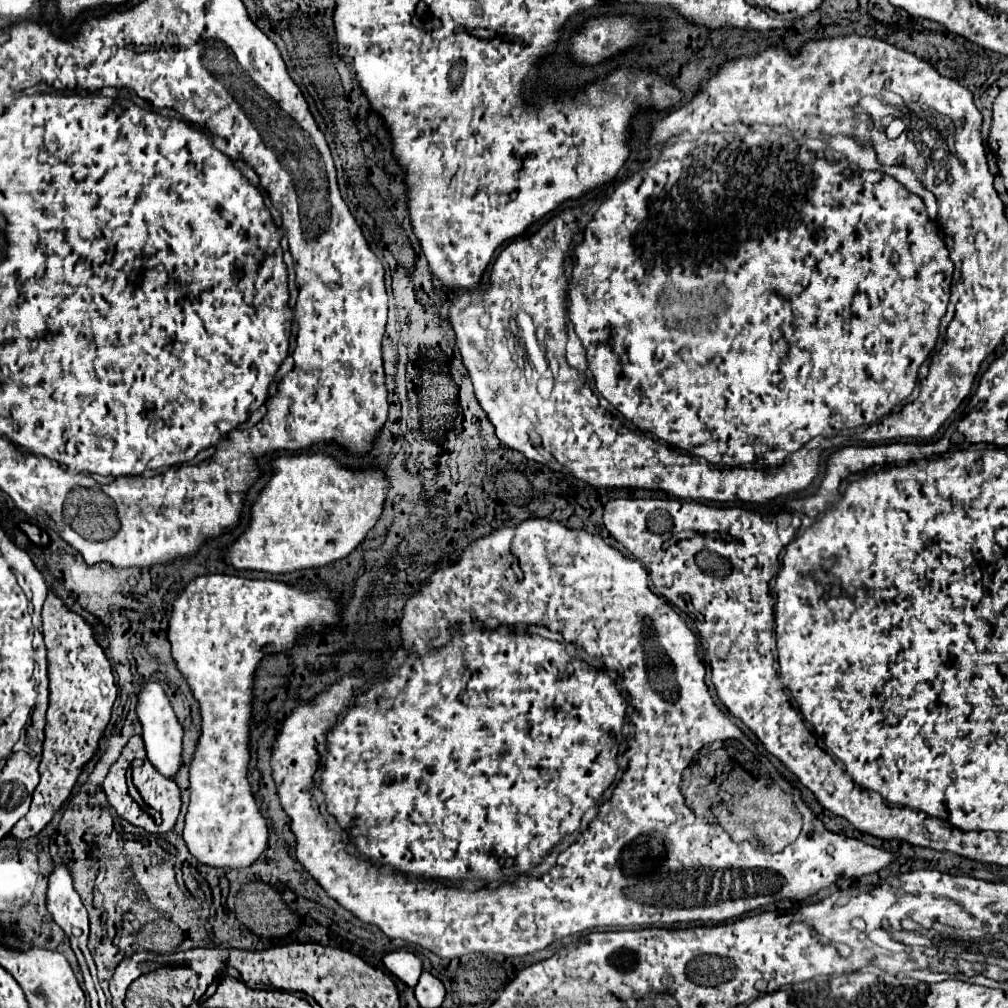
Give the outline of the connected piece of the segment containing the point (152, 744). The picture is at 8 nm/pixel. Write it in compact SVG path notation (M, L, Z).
M146 680L142 684L142 688L138 690L136 698L138 698L136 700L136 714L142 724L142 738L146 744L148 760L158 768L160 774L172 778L172 776L176 776L176 772L182 764L182 726L178 724L172 704L158 682Z

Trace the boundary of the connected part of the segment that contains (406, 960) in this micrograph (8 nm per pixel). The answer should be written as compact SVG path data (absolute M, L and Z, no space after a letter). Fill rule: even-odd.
M396 950L384 956L384 966L398 976L402 982L406 982L410 988L416 986L420 974L422 974L422 962L418 956L406 950Z

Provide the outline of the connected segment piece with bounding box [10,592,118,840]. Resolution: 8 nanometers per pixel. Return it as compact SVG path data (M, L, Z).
M54 592L48 594L42 608L42 632L50 664L50 708L40 762L40 784L34 792L28 814L20 818L10 832L10 836L16 840L28 840L44 830L68 800L78 776L82 774L82 768L98 750L118 694L110 662L100 644L94 640L90 624L72 612Z

